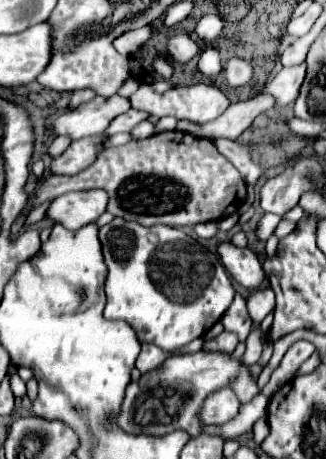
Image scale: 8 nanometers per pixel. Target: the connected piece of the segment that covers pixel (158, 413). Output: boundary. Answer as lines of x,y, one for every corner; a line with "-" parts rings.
198,351
168,357
158,369
144,373
140,381
128,385
118,425
128,433
166,435
182,429
188,431
192,437
198,437
204,427
204,423
200,423
200,407
210,393
222,387
230,387
242,403
252,401
260,393
250,367
242,359
232,357
232,353

